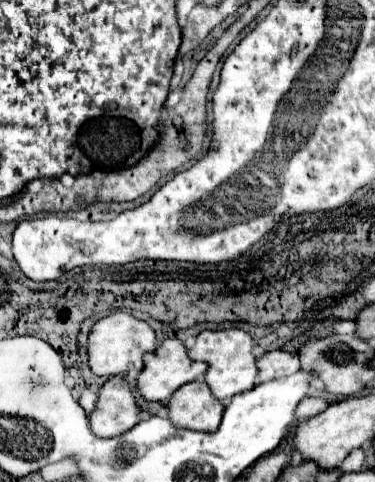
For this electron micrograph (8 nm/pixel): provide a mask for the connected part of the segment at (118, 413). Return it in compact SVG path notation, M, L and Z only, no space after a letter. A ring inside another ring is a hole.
M112 376L98 392L96 408L88 414L90 430L98 438L120 436L138 422L140 408L122 376Z

